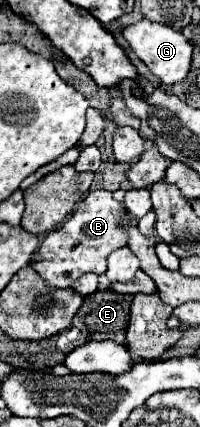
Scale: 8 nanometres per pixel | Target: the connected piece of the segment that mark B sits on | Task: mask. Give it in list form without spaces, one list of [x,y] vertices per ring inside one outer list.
[[[90,191],[68,221],[44,237],[42,245],[34,251],[30,265],[52,287],[70,287],[84,273],[104,273],[106,257],[128,243],[128,227],[124,225],[126,215],[128,211],[110,191]]]

